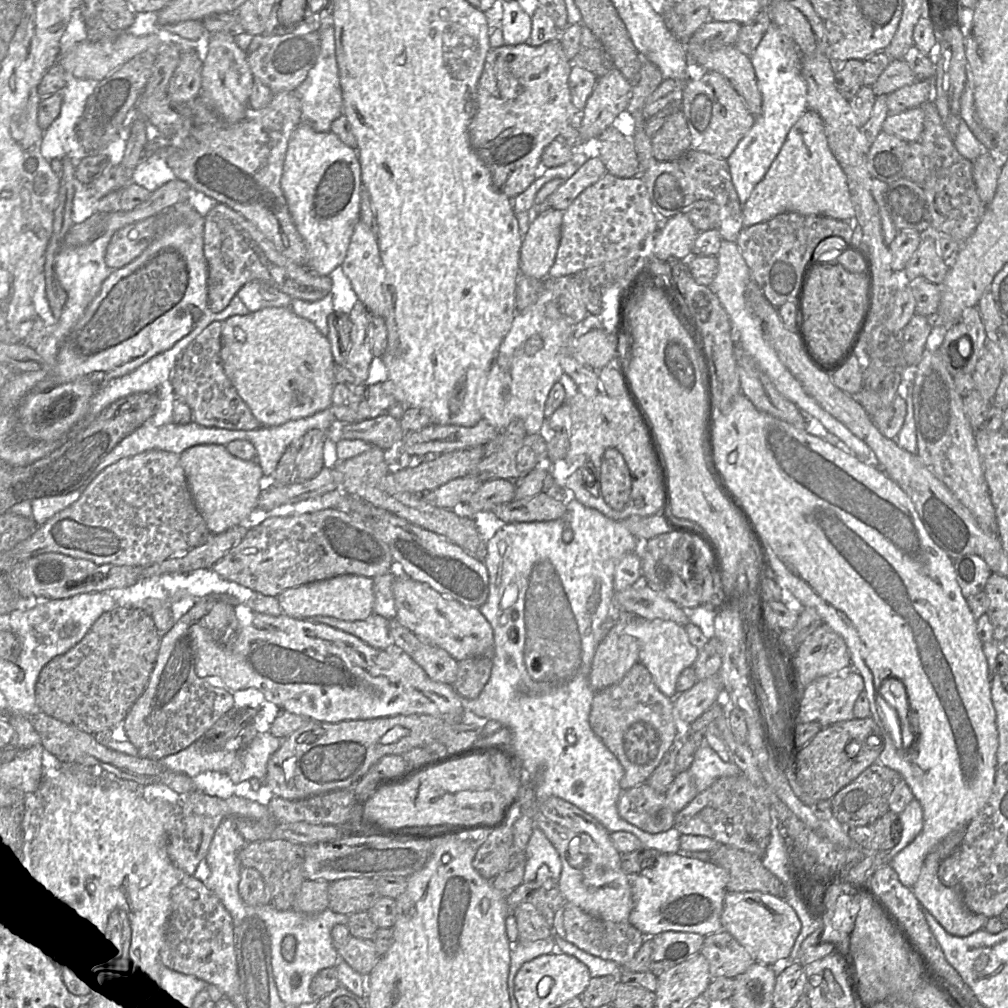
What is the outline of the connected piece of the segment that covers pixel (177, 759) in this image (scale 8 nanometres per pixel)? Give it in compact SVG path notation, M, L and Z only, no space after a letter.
M270 732L257 734L243 749L239 749L241 746L240 737L236 737L224 748L217 750L211 750L202 741L196 741L186 749L159 760L162 764L161 772L182 774L190 778L207 771L222 772L227 774L234 786L243 781L248 781L251 784L250 779L255 778L259 780L260 788L254 791L252 786L249 793L243 798L248 798L262 806L267 806L274 797L270 787L266 784L267 763L271 755L280 747L281 741Z

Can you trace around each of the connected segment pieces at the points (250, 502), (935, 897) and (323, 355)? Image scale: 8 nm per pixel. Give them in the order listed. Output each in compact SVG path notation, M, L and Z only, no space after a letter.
M196 445L179 455L180 465L184 470L189 491L198 512L205 521L208 531L217 535L244 522L256 507L262 489L263 472L257 461L241 460L228 452L224 445Z
M964 830L956 831L941 841L925 858L918 880L911 888L923 909L929 911L950 934L965 937L983 929L988 919L983 914L970 911L963 902L958 888L945 886L938 876L940 863L950 856L961 844Z
M266 307L256 312L231 316L226 319L222 323L220 357L226 376L261 426L278 426L291 420L306 418L329 408L331 405L335 363L330 343L312 322L296 315L290 307Z

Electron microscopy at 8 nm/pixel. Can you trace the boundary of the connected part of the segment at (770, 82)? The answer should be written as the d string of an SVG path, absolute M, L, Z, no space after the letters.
M774 24L750 55L762 95L762 113L726 159L742 208L778 155L791 127L808 109L807 83L801 72L803 55L795 41Z

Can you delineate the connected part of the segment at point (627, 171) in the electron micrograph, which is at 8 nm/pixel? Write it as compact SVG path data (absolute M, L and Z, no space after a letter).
M609 125L598 138L601 142L599 157L608 173L620 178L630 178L638 174L638 158L632 136L626 136Z

